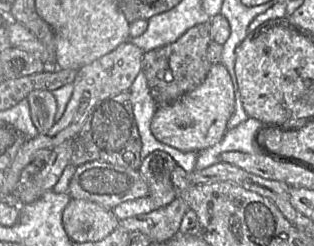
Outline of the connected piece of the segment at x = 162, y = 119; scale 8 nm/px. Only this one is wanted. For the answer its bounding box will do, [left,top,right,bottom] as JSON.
[150,63,235,152]

